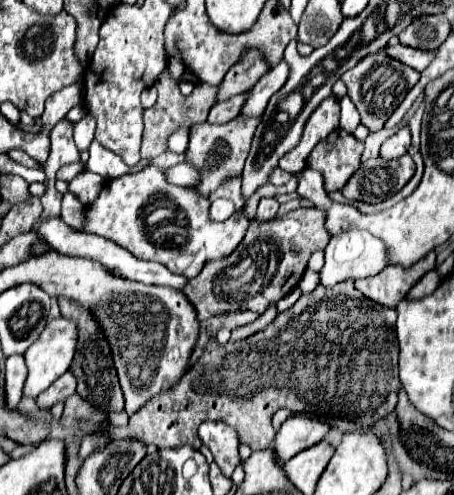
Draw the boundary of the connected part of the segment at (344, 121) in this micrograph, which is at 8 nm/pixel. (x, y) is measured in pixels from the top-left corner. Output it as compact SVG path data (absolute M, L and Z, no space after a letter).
M344 96L340 100L340 108L342 108L342 112L340 112L340 128L346 130L346 132L354 132L356 126L360 124L360 120L358 120L358 112L356 112L352 100L348 96Z

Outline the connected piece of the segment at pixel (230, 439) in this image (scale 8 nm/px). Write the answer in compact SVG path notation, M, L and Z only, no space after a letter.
M204 422L200 426L198 436L202 444L208 446L210 452L214 454L214 462L220 466L222 474L230 478L234 468L242 464L240 454L238 454L240 440L238 440L236 430L224 422Z

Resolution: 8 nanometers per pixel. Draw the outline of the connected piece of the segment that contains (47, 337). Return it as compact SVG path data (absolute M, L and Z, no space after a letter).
M68 318L48 320L40 338L24 354L26 366L28 366L28 378L24 386L26 396L34 396L34 398L40 396L54 380L58 380L70 368L70 362L76 352L76 342L78 342L78 326L74 320L68 320Z

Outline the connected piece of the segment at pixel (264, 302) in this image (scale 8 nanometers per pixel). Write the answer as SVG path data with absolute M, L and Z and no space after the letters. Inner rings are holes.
M298 208L282 218L274 218L268 222L250 222L244 240L228 258L206 264L200 276L188 280L188 284L182 288L182 294L194 306L198 320L206 320L210 316L238 308L248 308L262 314L270 304L276 304L280 298L292 292L304 276L310 254L316 250L324 250L330 240L330 232L326 230L324 222L326 212L320 208ZM272 242L278 246L280 252L278 270L274 276Z

